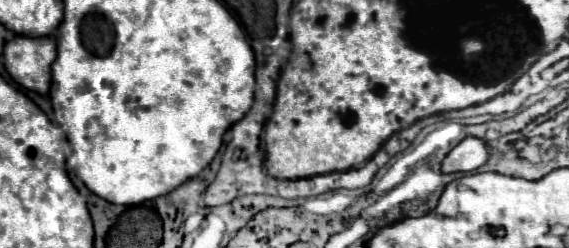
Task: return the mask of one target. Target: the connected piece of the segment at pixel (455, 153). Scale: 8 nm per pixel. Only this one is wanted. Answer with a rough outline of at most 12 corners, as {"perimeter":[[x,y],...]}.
{"perimeter":[[467,137],[443,159],[445,173],[467,173],[489,159],[487,141]]}

